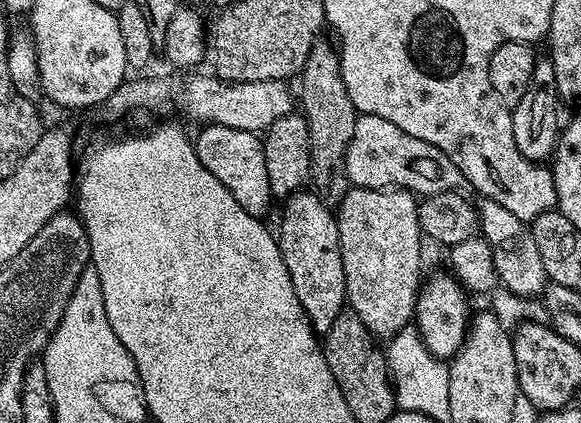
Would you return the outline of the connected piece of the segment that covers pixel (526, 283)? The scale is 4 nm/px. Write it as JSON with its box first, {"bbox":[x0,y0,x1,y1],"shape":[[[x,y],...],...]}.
{"bbox":[478,198,546,297],"shape":[[[481,198],[478,203],[480,217],[479,234],[490,245],[494,257],[494,269],[497,280],[508,290],[523,297],[536,297],[545,290],[546,276],[542,257],[538,257],[538,245],[534,245],[529,224],[523,219],[514,217],[510,209],[502,209],[498,201]]]}

